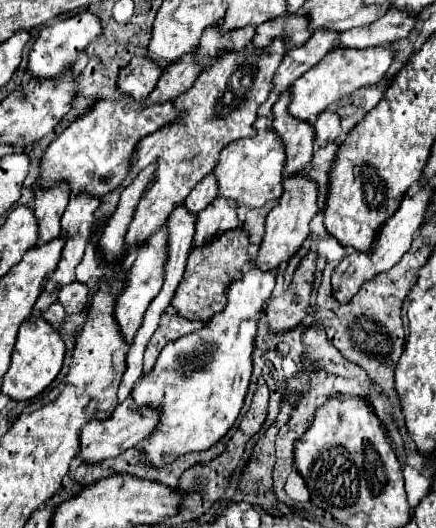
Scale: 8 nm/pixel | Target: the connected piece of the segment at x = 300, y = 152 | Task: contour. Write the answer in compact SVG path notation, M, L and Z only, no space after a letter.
M287 91L279 97L273 107L273 131L283 141L285 147L285 167L283 175L301 175L313 157L313 127L309 123L299 123L287 115Z

